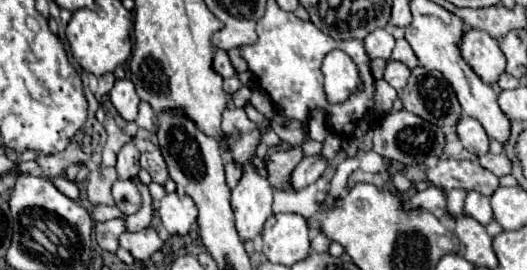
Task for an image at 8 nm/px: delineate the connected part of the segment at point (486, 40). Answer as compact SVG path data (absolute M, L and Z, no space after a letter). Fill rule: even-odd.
M466 28L458 46L464 62L468 62L468 66L472 66L472 70L486 84L494 84L504 72L506 58L498 46L498 40L494 40L488 32L478 28Z

